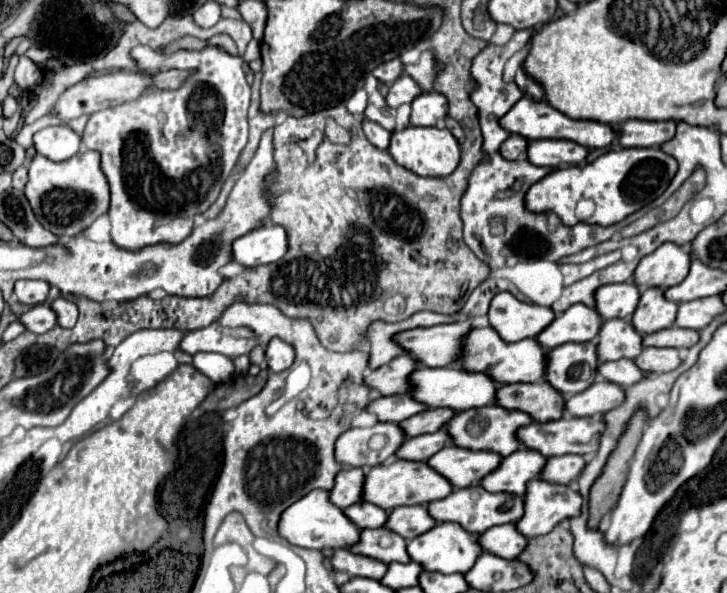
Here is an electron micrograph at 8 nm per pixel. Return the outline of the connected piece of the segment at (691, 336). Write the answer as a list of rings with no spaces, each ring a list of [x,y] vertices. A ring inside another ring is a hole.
[[[671,326],[653,334],[643,336],[643,346],[659,346],[659,348],[689,348],[699,340],[697,330],[685,330],[679,326]]]

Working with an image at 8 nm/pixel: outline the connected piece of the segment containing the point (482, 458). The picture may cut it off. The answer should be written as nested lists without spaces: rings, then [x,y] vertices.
[[[447,444],[441,448],[435,456],[427,460],[427,464],[445,476],[453,486],[467,488],[481,482],[483,476],[487,476],[491,470],[495,470],[501,462],[501,456],[487,450],[467,450],[457,448],[453,444]]]

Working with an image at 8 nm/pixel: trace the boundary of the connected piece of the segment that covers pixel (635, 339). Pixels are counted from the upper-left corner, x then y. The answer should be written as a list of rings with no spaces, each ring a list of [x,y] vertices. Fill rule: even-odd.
[[[621,318],[605,320],[597,340],[599,340],[597,342],[599,362],[619,360],[619,358],[637,358],[643,350],[641,334],[635,332],[629,320],[621,320]]]

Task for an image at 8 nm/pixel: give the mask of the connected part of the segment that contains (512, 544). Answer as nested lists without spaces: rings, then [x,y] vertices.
[[[501,524],[489,528],[487,532],[483,532],[483,536],[477,536],[477,540],[479,544],[483,544],[485,552],[503,558],[515,558],[527,544],[527,538],[521,532],[517,532],[515,524]]]

